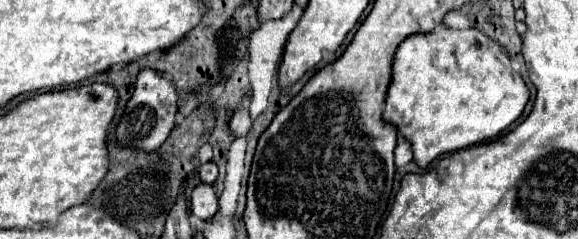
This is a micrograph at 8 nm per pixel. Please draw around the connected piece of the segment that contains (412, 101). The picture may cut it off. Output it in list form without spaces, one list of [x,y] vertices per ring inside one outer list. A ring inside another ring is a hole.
[[[439,24],[433,32],[409,36],[409,40],[399,44],[391,64],[391,82],[385,96],[383,120],[393,124],[397,132],[411,144],[415,164],[427,168],[441,154],[455,152],[497,136],[521,116],[527,100],[529,88],[519,74],[513,74],[511,60],[501,52],[499,44],[493,44],[493,40],[475,28],[451,30]]]

